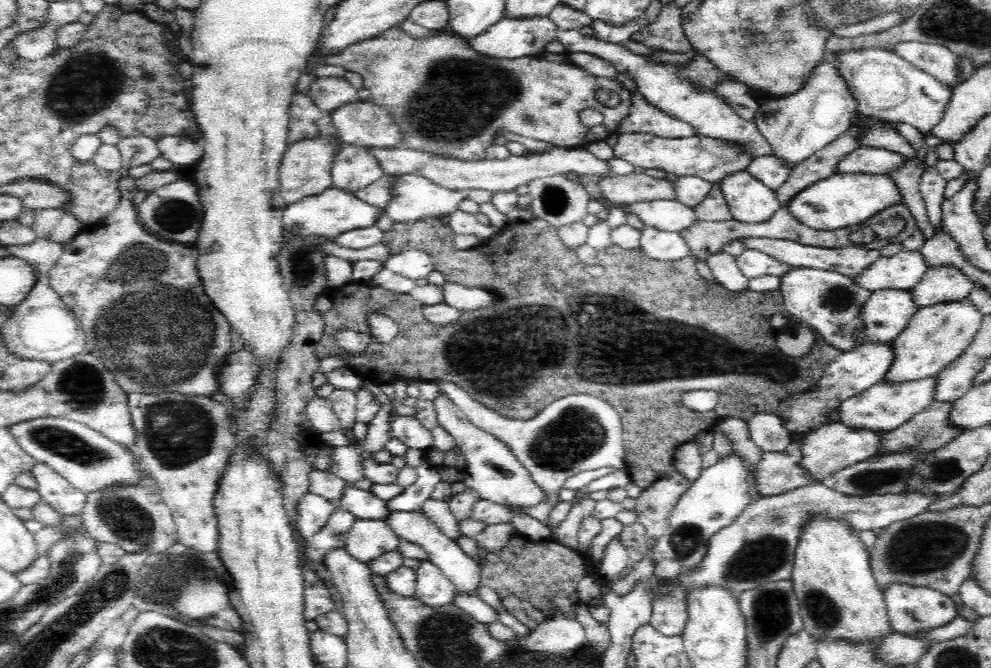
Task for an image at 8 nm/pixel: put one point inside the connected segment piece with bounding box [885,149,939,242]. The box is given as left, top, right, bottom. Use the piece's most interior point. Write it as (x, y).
(906, 176)

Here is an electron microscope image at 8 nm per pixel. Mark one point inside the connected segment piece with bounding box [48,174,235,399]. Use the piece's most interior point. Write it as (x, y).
(139, 300)

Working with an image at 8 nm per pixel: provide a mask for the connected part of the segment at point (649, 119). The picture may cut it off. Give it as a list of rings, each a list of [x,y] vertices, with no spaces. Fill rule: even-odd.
[[[638,92],[634,93],[634,106],[630,114],[618,123],[615,132],[618,135],[648,133],[666,138],[688,138],[695,135],[692,126],[648,106]]]

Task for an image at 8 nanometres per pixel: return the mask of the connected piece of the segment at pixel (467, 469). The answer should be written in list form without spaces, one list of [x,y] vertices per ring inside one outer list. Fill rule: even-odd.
[[[439,389],[433,402],[437,425],[441,426],[455,440],[459,452],[466,460],[463,468],[463,483],[479,494],[480,499],[510,503],[513,505],[536,505],[544,498],[544,493],[532,482],[528,471],[520,466],[519,460],[506,445],[493,434],[478,428],[454,401]]]

